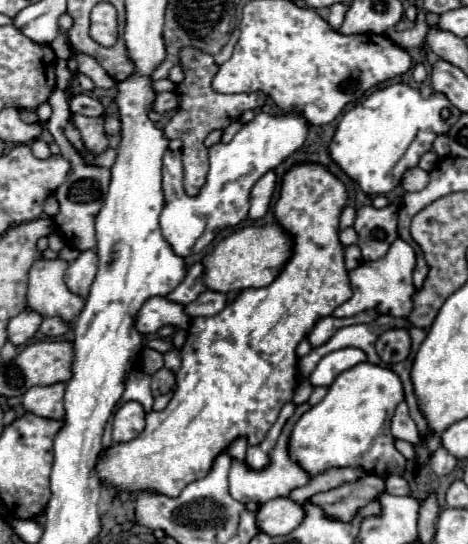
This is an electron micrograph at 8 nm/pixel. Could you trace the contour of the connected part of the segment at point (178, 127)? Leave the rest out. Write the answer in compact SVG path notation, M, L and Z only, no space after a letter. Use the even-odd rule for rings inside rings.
M238 30L232 32L228 44L222 48L222 52L218 56L210 56L204 52L198 52L194 48L182 48L180 52L180 66L184 70L184 82L178 84L178 96L182 100L182 104L178 106L176 114L170 118L170 122L166 124L164 132L166 138L174 140L180 138L182 140L182 160L184 160L184 188L188 194L196 194L198 188L204 184L206 180L206 172L208 172L208 148L204 146L206 136L212 130L218 128L226 128L230 122L238 120L242 116L244 110L256 110L262 108L266 102L266 94L218 94L212 88L212 78L216 76L218 68L232 56L234 46L238 40Z

